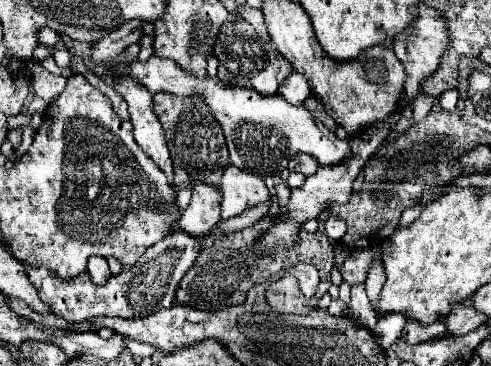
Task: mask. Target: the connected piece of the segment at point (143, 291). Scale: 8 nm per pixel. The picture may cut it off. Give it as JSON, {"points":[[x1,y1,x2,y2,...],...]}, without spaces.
{"points":[[177,229,175,233,151,245,143,253,143,257,137,259,135,265,131,265,131,269,123,269,119,275,111,275,111,279,107,279,107,283,101,287,93,285,87,273,77,275,77,279,65,281,47,271,45,267,29,267,27,263,23,263,23,267,33,287,37,287,41,301,49,305,53,315,69,323,79,323,97,315,141,319,141,315,151,315,153,311,169,309,173,305,175,289,183,279,183,275,187,273,187,269,193,265,199,251,201,251,201,239,193,239,191,235,185,235,185,231]]}

